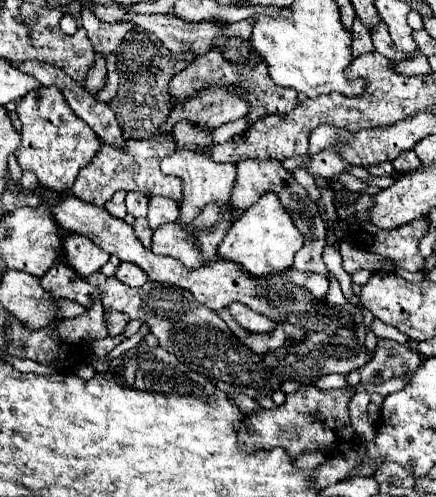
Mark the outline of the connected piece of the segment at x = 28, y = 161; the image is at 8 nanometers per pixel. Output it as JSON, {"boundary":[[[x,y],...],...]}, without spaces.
{"boundary":[[[41,86],[27,92],[27,96],[23,96],[23,100],[17,104],[17,114],[23,124],[17,152],[19,166],[23,170],[35,172],[41,186],[55,192],[67,192],[73,186],[79,170],[101,148],[101,140],[95,136],[95,132],[91,132],[91,128],[87,128],[83,120],[71,112],[67,100],[63,100],[63,94],[55,86]]]}

